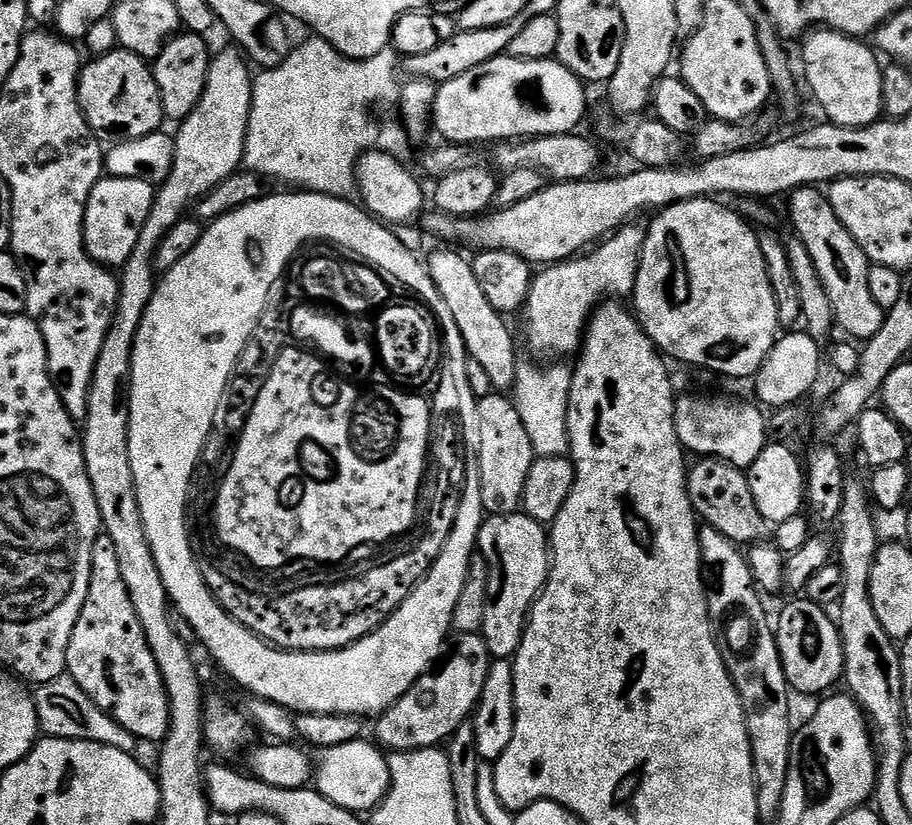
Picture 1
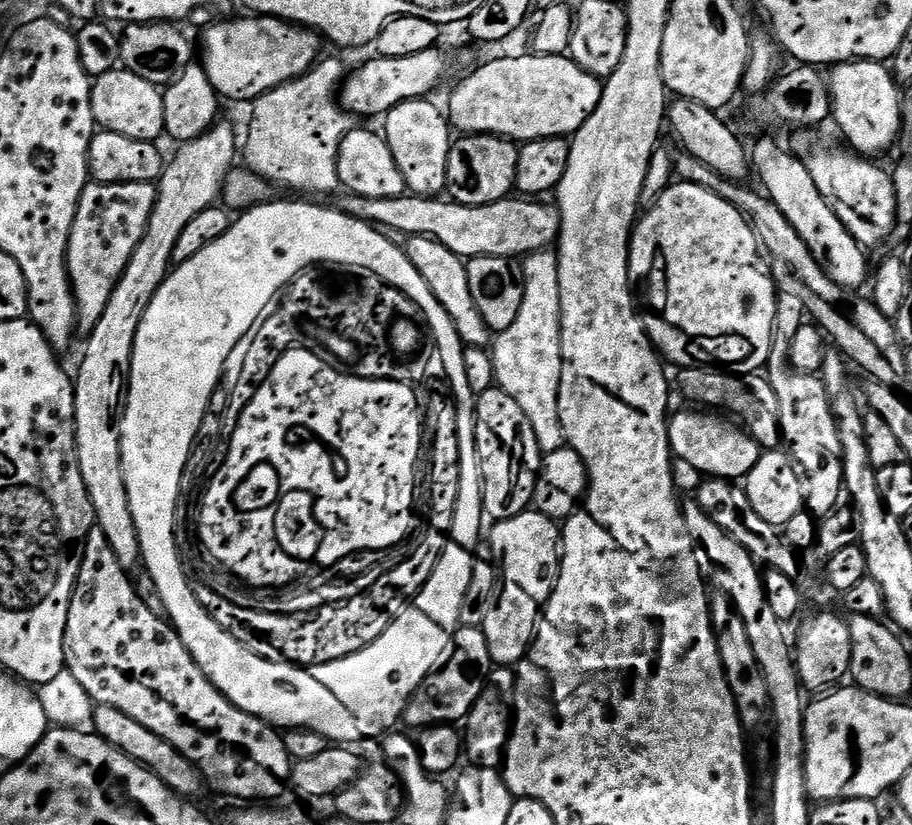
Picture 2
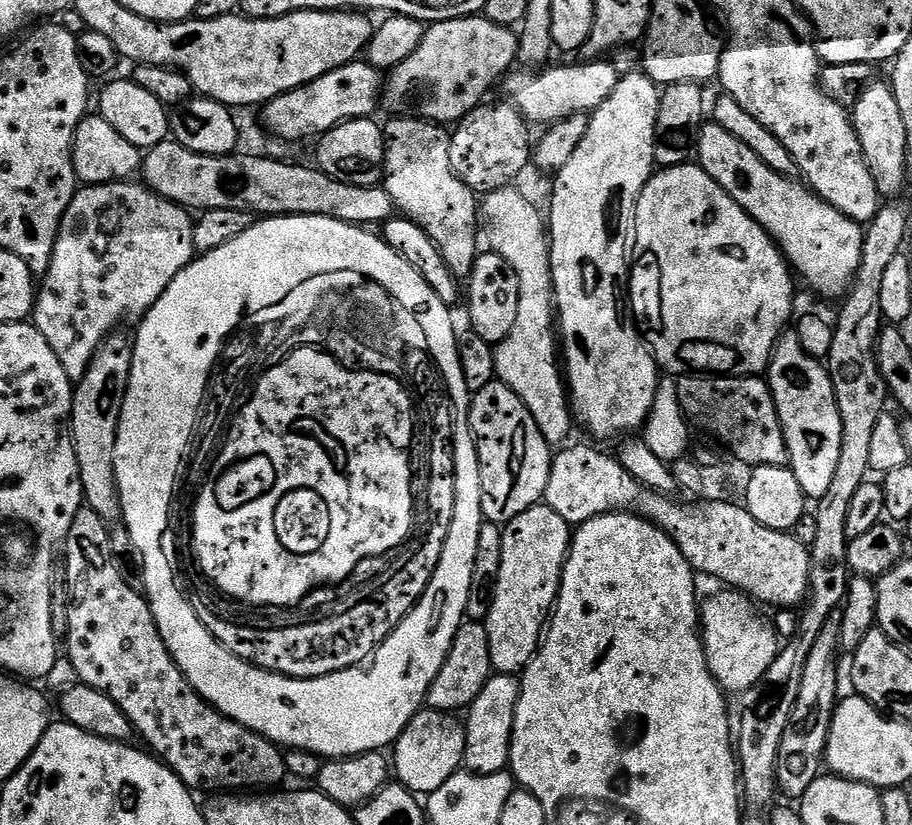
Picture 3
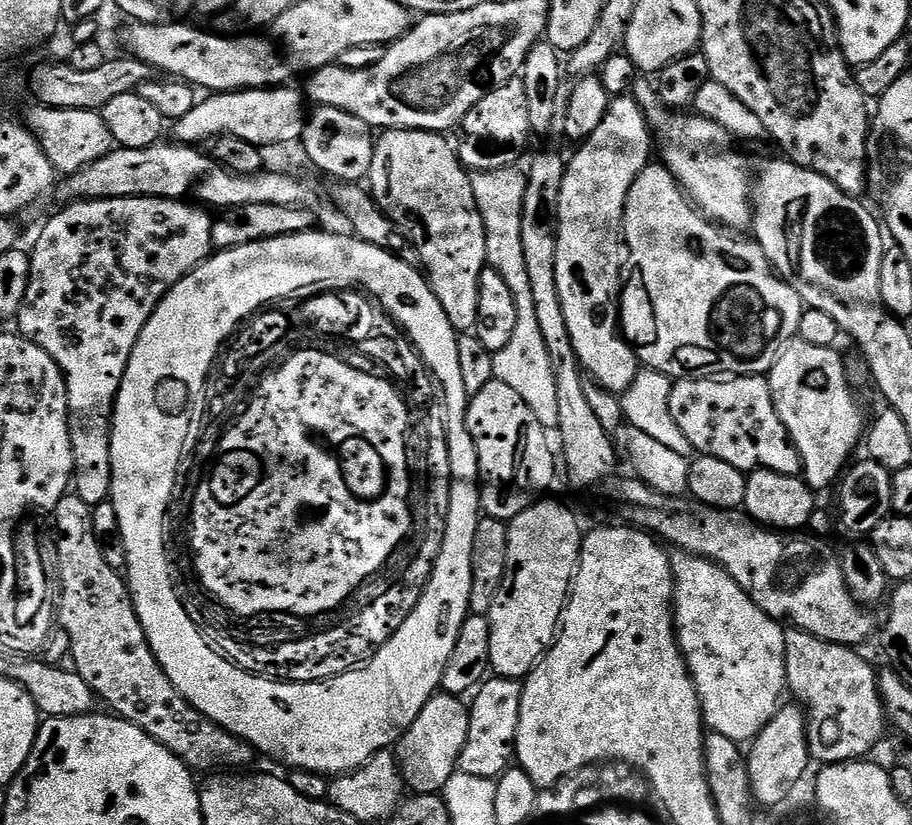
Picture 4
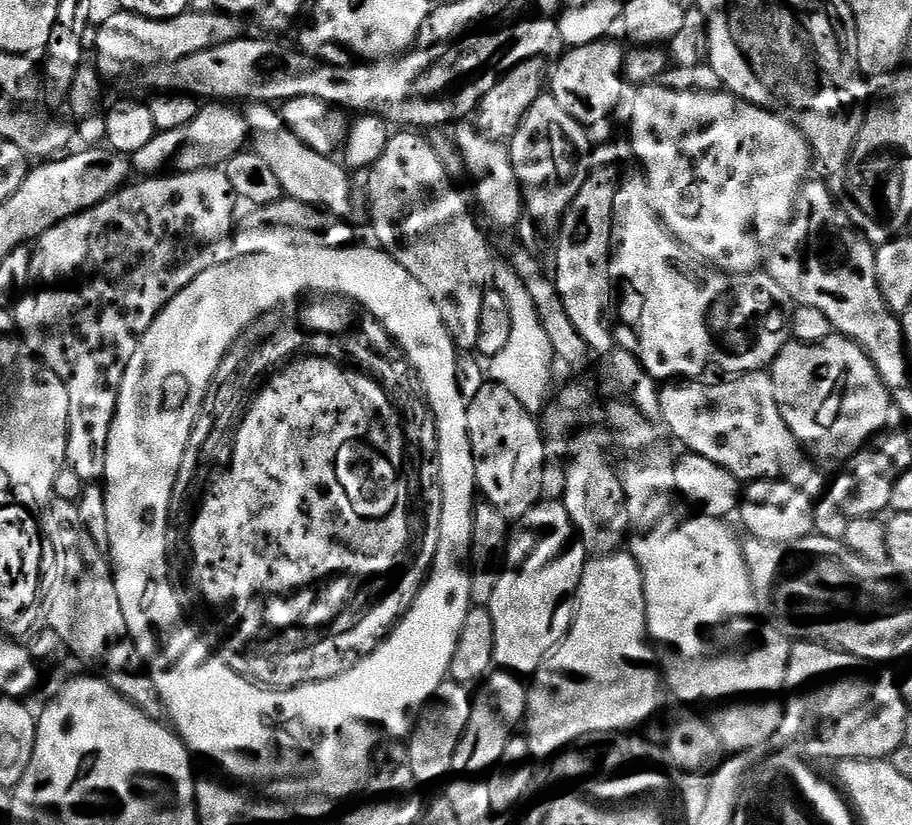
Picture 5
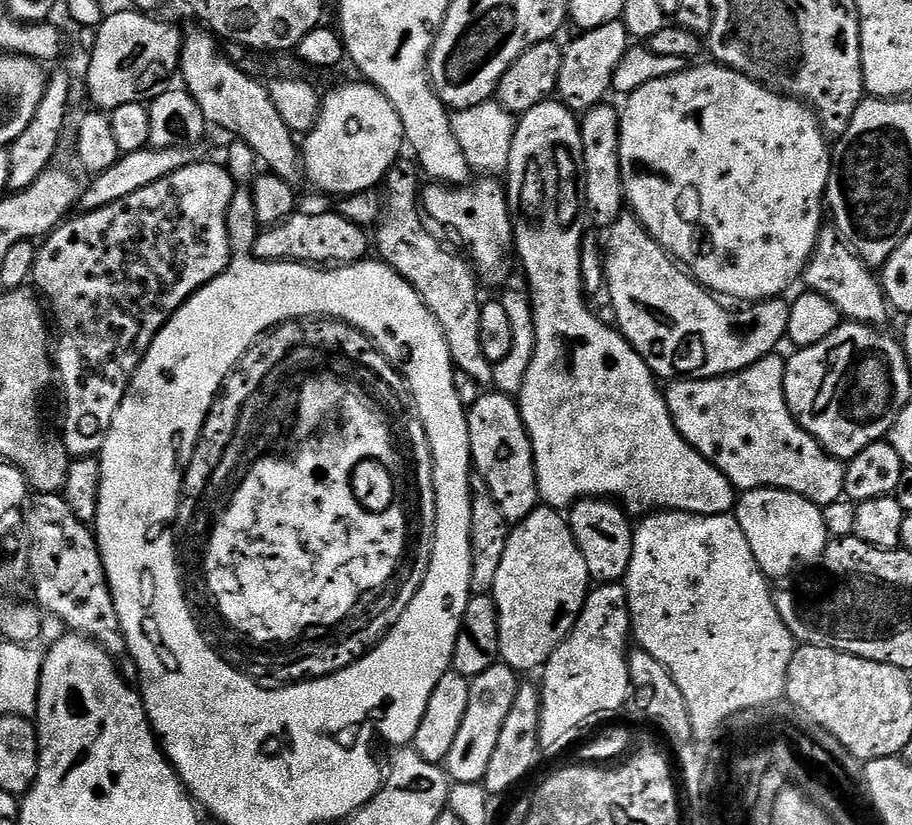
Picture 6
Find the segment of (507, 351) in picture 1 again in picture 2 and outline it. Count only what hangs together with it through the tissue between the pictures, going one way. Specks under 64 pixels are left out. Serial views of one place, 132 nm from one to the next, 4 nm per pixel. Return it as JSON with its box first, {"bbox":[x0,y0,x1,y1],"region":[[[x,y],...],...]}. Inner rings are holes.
{"bbox":[406,236,493,348],"region":[[[409,236],[406,240],[406,251],[410,262],[414,262],[414,270],[426,278],[430,290],[434,290],[434,298],[442,302],[442,310],[450,314],[454,322],[454,330],[458,330],[460,340],[469,348],[488,348],[493,339],[493,332],[482,322],[482,314],[478,306],[474,306],[474,294],[470,294],[470,278],[466,278],[468,265],[465,257],[454,254],[454,250],[446,250],[442,242],[425,236]]]}

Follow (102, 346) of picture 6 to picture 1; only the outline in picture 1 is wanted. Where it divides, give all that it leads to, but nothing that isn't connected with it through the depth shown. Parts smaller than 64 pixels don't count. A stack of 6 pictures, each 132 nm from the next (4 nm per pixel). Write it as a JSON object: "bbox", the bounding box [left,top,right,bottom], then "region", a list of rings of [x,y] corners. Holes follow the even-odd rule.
{"bbox":[84,176,156,270],"region":[[[117,176],[101,178],[86,202],[84,215],[84,245],[90,258],[109,270],[123,268],[134,246],[138,246],[138,234],[142,234],[142,226],[150,218],[155,197],[156,188],[150,182]]]}

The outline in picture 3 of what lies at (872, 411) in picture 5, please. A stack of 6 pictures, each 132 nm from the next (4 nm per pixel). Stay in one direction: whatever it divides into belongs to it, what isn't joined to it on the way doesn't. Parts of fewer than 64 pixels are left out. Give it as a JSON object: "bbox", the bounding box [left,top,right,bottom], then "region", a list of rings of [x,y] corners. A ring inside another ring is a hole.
{"bbox":[766,330,842,501],"region":[[[788,330],[776,341],[772,362],[766,369],[766,379],[786,438],[788,464],[794,478],[798,478],[798,486],[802,486],[804,495],[809,501],[820,500],[822,494],[830,490],[830,482],[838,466],[838,453],[842,450],[842,418],[838,414],[838,402],[834,398],[834,386],[830,382],[827,367],[821,361],[815,360],[813,356],[808,356],[806,350],[802,350],[795,331]]]}

